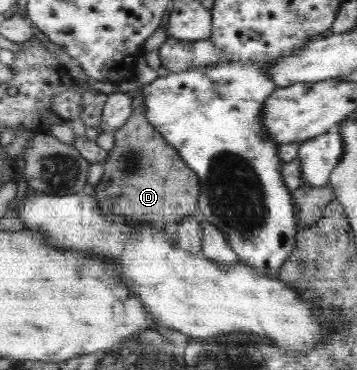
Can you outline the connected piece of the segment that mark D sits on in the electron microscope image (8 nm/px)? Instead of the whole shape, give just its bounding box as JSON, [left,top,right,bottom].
[95,105,200,229]

